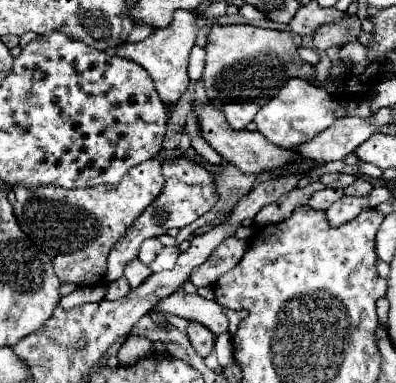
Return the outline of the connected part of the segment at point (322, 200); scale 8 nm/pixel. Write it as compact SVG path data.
M326 188L326 190L320 190L320 192L314 192L308 200L308 206L314 208L314 210L326 210L334 200L342 198L344 196L344 190L334 190L334 188Z

